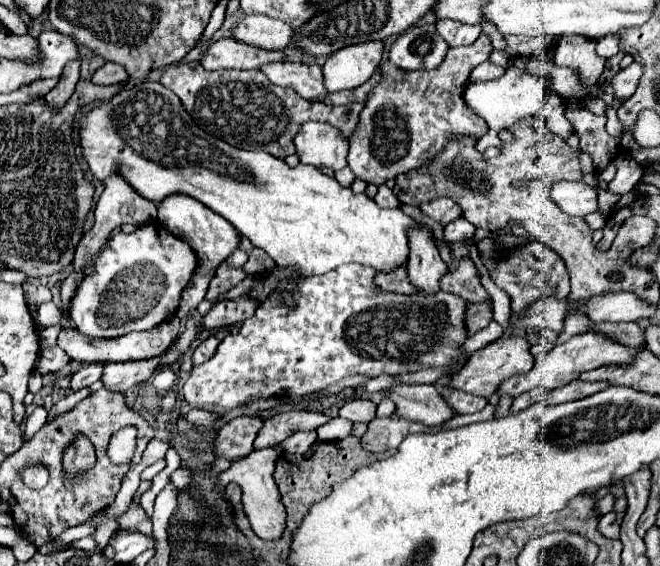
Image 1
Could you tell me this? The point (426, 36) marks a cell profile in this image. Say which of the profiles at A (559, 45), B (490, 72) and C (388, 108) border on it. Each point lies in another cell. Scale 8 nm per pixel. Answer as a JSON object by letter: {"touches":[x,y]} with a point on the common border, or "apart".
{"A":"apart","B":"apart","C":{"touches":[419,69]}}

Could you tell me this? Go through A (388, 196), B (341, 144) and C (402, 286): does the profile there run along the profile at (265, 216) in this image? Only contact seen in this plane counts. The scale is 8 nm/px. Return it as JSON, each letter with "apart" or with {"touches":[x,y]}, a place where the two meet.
{"A":{"touches":[383,208]},"B":{"touches":[311,164]},"C":{"touches":[390,270]}}

